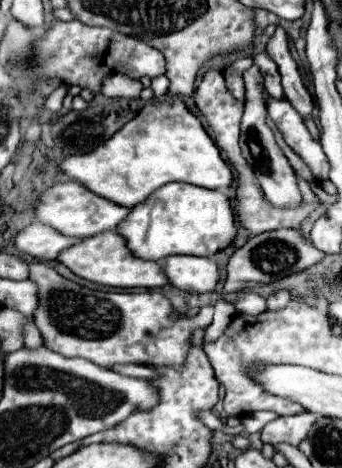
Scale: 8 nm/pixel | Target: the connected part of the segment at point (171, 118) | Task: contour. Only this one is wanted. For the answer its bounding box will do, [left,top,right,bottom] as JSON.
[59,98,233,208]

